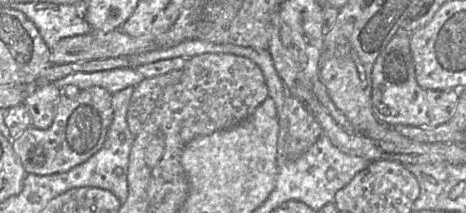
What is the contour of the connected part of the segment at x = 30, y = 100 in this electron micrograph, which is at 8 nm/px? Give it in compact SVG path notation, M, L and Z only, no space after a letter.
M48 83L23 101L31 117L31 126L38 129L50 128L62 94L62 89L58 89L54 83Z

